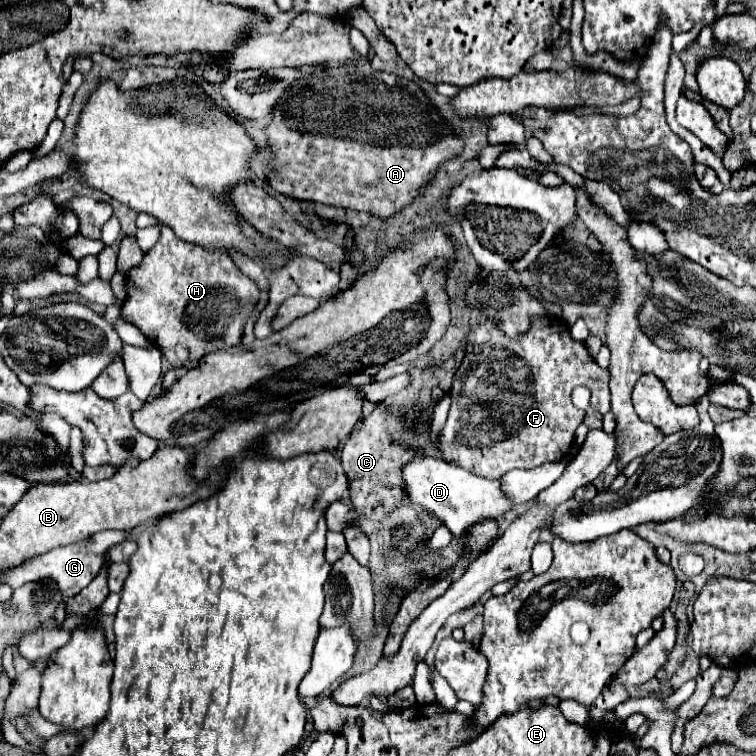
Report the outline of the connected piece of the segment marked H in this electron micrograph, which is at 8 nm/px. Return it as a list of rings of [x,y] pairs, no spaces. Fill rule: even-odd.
[[[162,226],[160,242],[146,252],[142,266],[132,268],[126,276],[126,290],[128,298],[124,300],[122,316],[136,324],[144,332],[144,336],[162,350],[162,354],[174,368],[188,370],[196,368],[204,354],[214,352],[216,348],[224,348],[218,346],[220,342],[224,342],[226,348],[238,346],[244,336],[246,320],[252,316],[260,300],[260,292],[254,280],[242,274],[228,254],[224,254],[222,250],[204,250],[202,246],[184,242],[176,238],[176,234],[172,234],[172,228],[168,226]]]

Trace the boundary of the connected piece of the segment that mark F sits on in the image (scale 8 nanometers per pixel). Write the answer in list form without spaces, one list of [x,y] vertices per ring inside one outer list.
[[[546,316],[546,318],[536,318],[532,322],[532,328],[526,336],[522,336],[520,340],[510,340],[506,338],[498,326],[492,322],[492,320],[486,320],[482,324],[476,324],[468,336],[468,346],[466,346],[466,356],[460,364],[460,368],[456,370],[454,374],[454,382],[452,382],[452,406],[450,406],[450,412],[448,412],[448,420],[444,424],[444,430],[438,438],[440,446],[442,446],[442,460],[448,462],[448,464],[456,464],[456,466],[462,466],[466,468],[468,472],[472,474],[478,474],[478,476],[484,476],[488,480],[496,480],[496,478],[502,478],[506,472],[514,470],[514,468],[536,468],[544,462],[556,462],[556,460],[564,460],[570,452],[570,446],[574,444],[574,432],[576,428],[582,424],[584,420],[584,410],[578,410],[572,400],[570,400],[570,394],[576,386],[586,386],[590,388],[592,392],[592,400],[590,400],[590,406],[602,414],[606,414],[610,410],[610,388],[608,388],[608,370],[600,368],[590,356],[588,356],[588,350],[582,342],[576,342],[570,338],[570,332],[568,332],[568,326],[560,320],[560,318],[554,318],[554,316]]]

